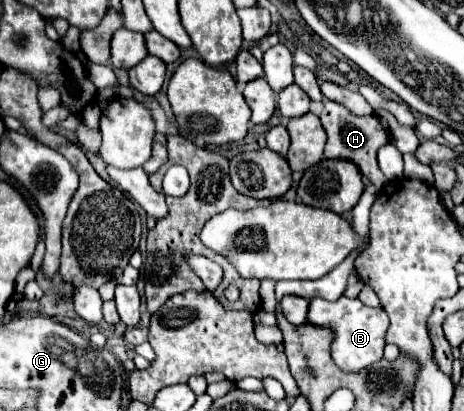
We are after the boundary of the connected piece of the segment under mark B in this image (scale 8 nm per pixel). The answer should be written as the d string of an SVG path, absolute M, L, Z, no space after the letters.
M342 296L336 302L328 302L324 298L312 298L308 310L308 322L316 326L332 328L334 340L331 344L331 356L338 368L344 372L360 372L364 366L370 366L382 360L384 350L384 334L388 330L388 314L382 308L368 308L360 300L350 300Z

